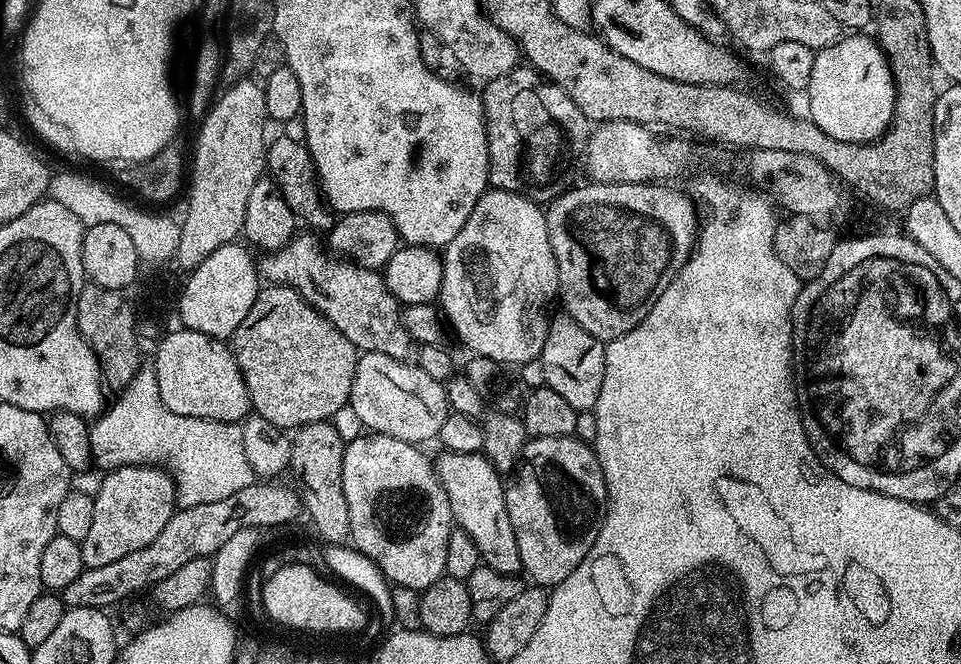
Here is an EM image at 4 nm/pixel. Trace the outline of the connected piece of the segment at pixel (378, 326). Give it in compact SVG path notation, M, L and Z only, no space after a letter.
M308 232L294 236L282 251L269 253L261 259L261 275L273 285L292 288L299 293L316 312L338 326L357 351L411 361L416 354L416 345L401 321L401 305L385 286L383 275L351 261L329 260L329 253L317 240Z

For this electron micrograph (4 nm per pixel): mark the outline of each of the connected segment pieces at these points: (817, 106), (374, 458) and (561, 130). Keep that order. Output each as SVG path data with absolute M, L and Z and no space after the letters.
M848 34L839 43L819 49L814 58L814 71L810 74L810 86L806 93L807 115L827 136L838 138L838 142L869 144L871 140L884 135L894 112L896 83L892 80L888 59L875 39L871 35L864 35L868 34Z
M363 434L357 440L349 439L344 446L344 457L342 458L342 490L346 494L346 506L350 514L350 533L351 543L355 549L360 551L366 558L376 564L378 570L384 575L385 579L393 585L402 587L415 588L423 590L429 588L434 582L438 582L441 576L445 575L444 567L446 566L446 542L450 538L450 534L454 530L454 521L452 511L450 510L450 502L446 498L446 490L442 486L442 482L436 477L436 469L431 459L420 453L421 449L414 444L407 444L398 438L390 438L379 434Z
M517 66L510 74L483 85L484 121L488 135L488 183L493 189L516 192L537 202L551 202L573 183L576 159L588 151L590 121L559 86L531 66Z

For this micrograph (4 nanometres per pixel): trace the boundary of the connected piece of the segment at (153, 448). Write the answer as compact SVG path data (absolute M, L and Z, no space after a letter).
M152 366L140 367L135 378L121 392L124 393L121 394L120 401L113 408L112 405L105 407L104 411L91 421L88 429L95 467L111 470L135 464L167 466L172 481L176 483L178 504L182 508L202 506L202 502L218 502L222 498L230 498L230 494L238 494L238 490L254 483L254 473L246 458L244 430L240 424L174 414L174 410L170 410L170 406L162 402L162 394L158 394L158 378L156 369Z

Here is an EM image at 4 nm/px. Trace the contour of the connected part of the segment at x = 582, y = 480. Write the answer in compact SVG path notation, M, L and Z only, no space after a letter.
M575 435L529 439L516 471L507 481L504 497L506 510L510 514L510 526L514 526L514 538L518 538L522 569L528 572L527 579L536 586L555 586L574 574L582 558L586 558L590 546L594 546L604 521L604 512L608 509L608 491L595 447Z

